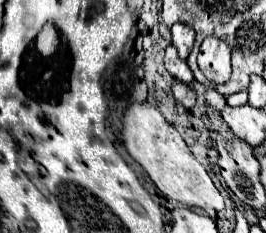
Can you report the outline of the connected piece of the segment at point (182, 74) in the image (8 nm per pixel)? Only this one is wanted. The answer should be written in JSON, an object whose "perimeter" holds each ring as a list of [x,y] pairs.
{"perimeter":[[[173,45],[167,47],[165,51],[165,69],[179,81],[183,83],[191,83],[193,81],[193,73],[189,69],[189,65],[177,55],[177,49],[173,49]]]}

